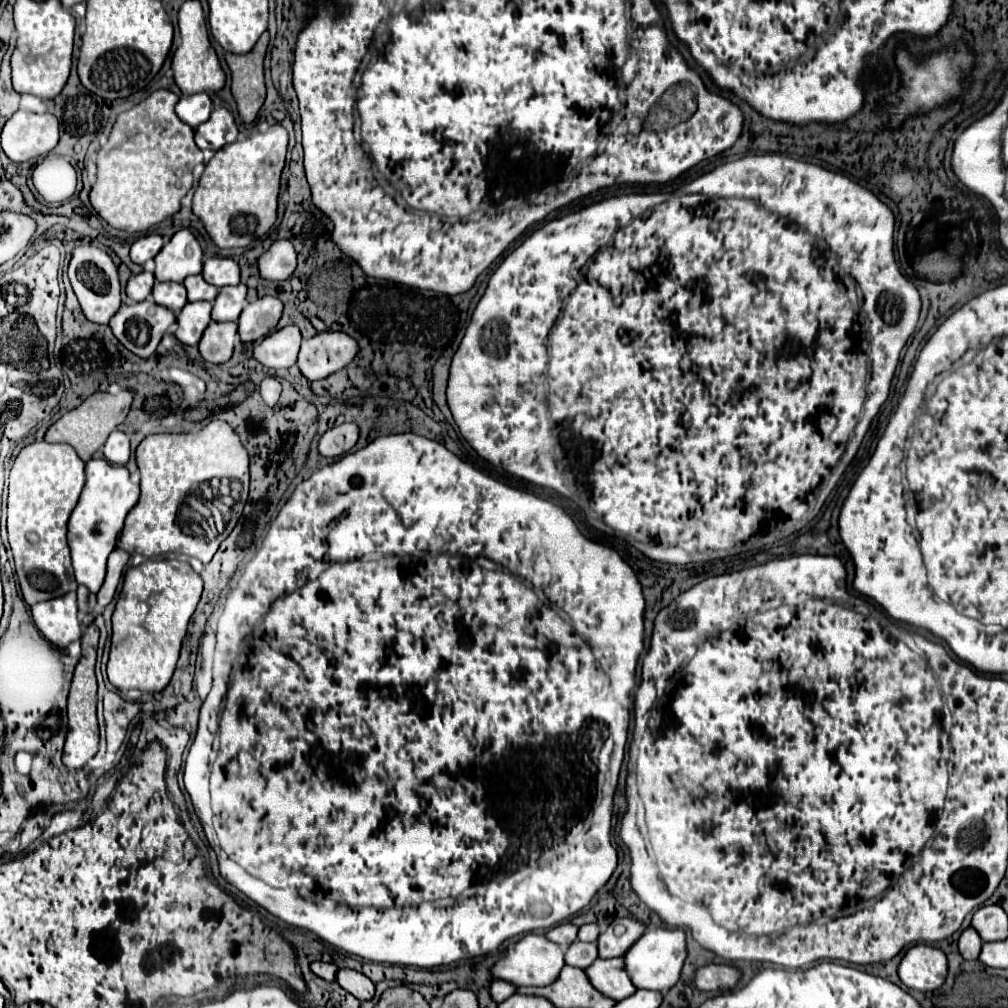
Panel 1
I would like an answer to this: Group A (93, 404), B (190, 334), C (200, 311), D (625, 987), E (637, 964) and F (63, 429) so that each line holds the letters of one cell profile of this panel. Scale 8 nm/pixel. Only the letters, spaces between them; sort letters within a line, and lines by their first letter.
A F
B C
D
E

